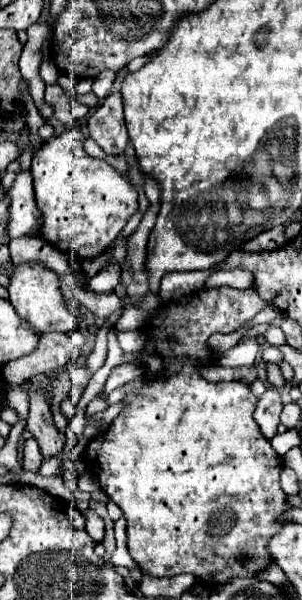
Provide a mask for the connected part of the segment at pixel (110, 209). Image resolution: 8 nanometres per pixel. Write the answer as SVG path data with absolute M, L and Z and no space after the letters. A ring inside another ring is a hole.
M69 129L63 135L45 141L41 149L33 155L31 165L35 203L41 213L39 237L61 251L75 255L81 261L103 255L117 239L117 235L123 231L131 215L137 211L137 191L131 187L131 183L125 181L107 161L89 157L83 149L83 143L85 143L83 133L79 129Z

